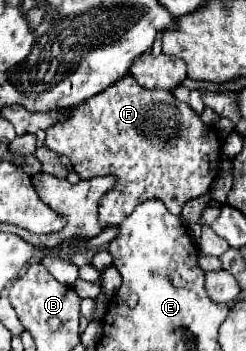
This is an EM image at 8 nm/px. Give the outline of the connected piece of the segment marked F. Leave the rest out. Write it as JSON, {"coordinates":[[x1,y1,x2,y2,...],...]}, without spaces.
{"coordinates":[[125,75,121,81,117,81,117,85,105,89,105,93,99,93,97,97,91,97,79,107,73,107,71,115,65,121,51,125,45,133,47,133,45,145,51,151,69,157,73,169,81,175,81,179,91,179,97,175,119,177,119,183,101,199,99,205,99,217,103,227,119,225,129,213,133,213,137,205,149,199,163,201,169,213,179,217,181,215,179,207,189,199,205,195,221,169,219,133,213,127,201,123,199,115,187,103,177,101,173,93,165,89,145,91,141,89,141,85,137,85,137,81,133,81,133,75]]}

